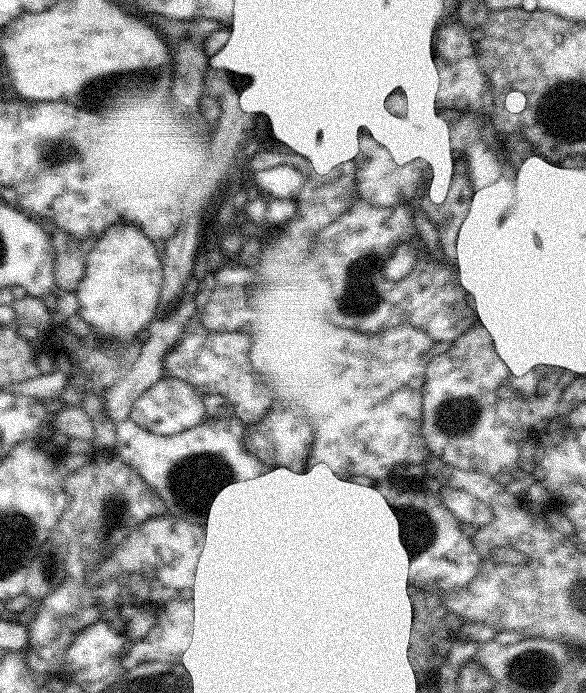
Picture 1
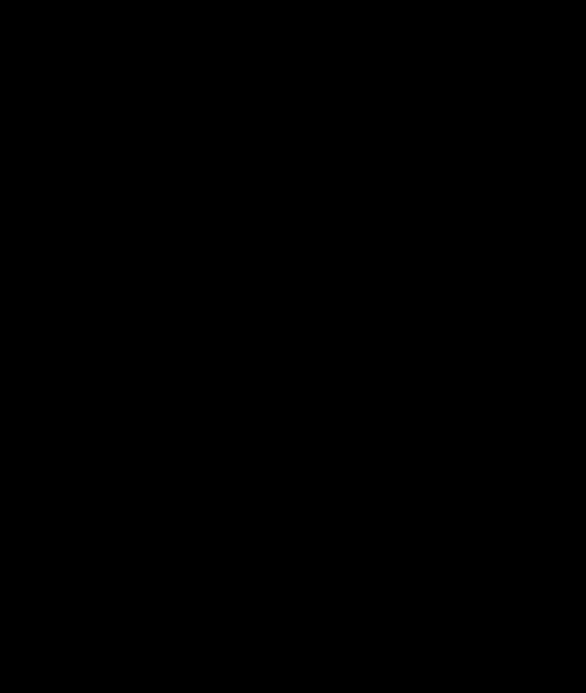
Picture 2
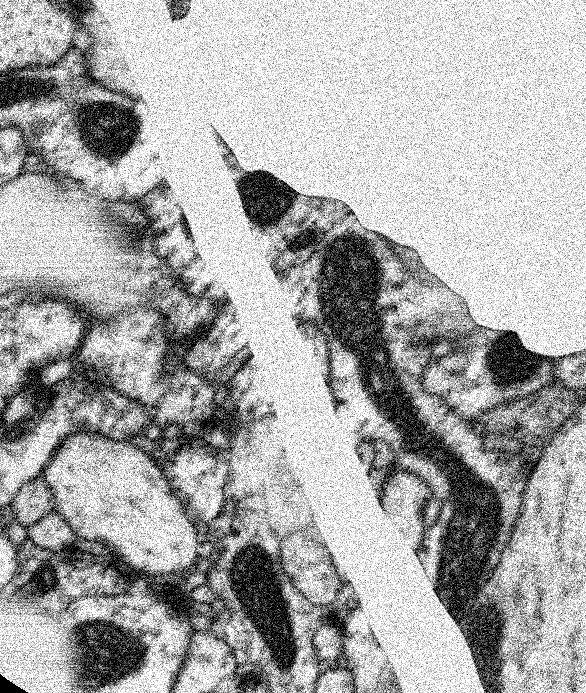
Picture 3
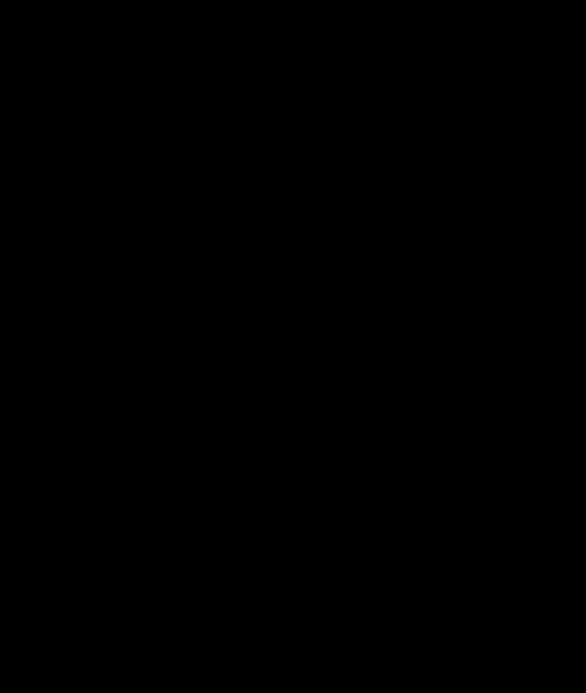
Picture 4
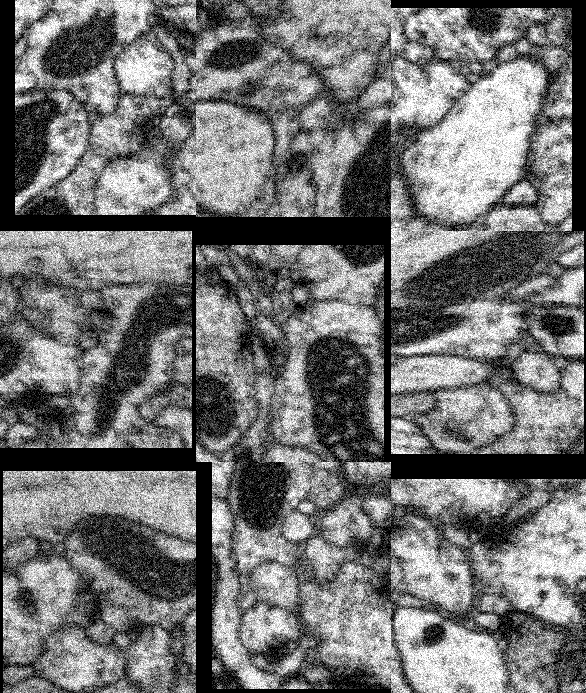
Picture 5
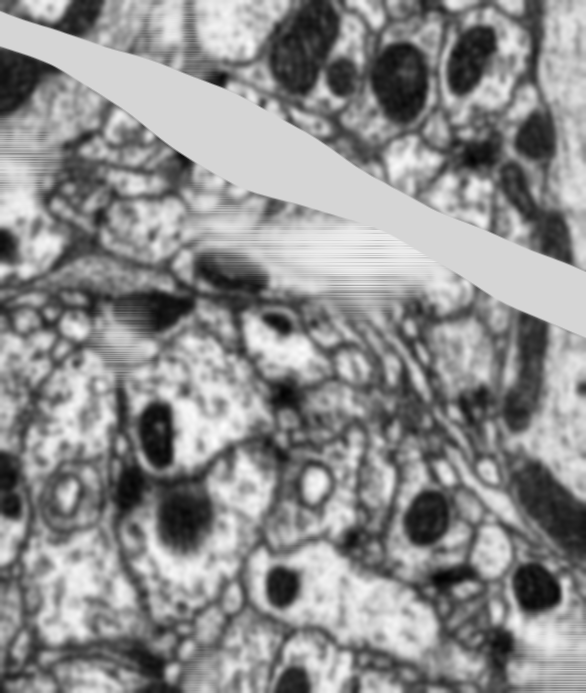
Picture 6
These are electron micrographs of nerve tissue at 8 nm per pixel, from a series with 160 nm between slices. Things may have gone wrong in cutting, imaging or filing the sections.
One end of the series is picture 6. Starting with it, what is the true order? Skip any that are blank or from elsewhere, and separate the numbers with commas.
6, 5, 3, 1

